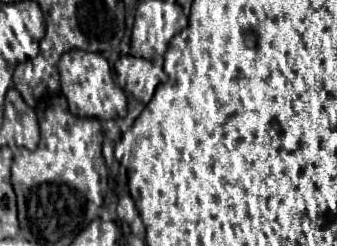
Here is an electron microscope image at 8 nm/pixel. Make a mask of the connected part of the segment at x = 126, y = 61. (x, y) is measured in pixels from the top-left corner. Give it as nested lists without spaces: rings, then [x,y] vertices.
[[[124,55],[114,64],[116,83],[141,103],[149,103],[157,86],[167,81],[167,73],[147,59]]]

